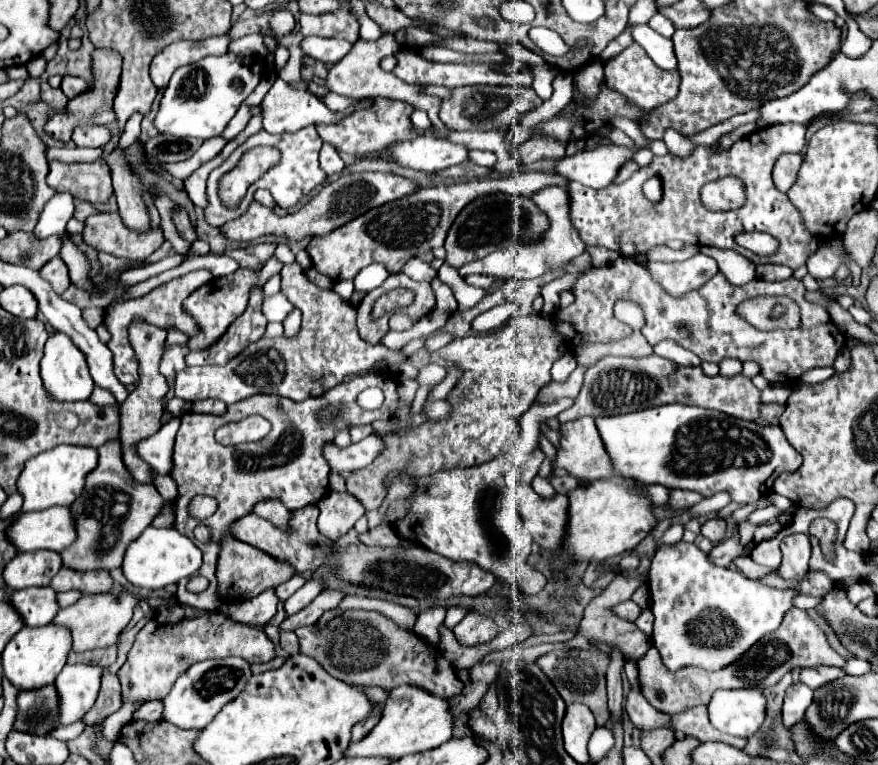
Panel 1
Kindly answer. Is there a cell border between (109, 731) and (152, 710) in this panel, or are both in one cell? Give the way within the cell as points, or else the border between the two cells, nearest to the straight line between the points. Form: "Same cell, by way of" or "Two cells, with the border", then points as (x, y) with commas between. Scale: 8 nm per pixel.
Two cells, with the border (132, 721), (132, 716), (137, 707), (140, 705), (140, 702)

